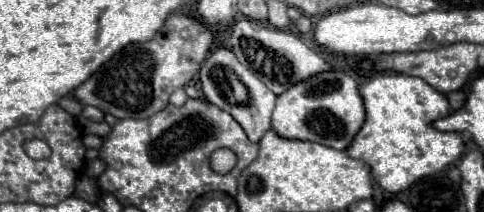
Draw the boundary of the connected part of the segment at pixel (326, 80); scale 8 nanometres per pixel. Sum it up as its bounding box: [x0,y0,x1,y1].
[273,71,365,151]

